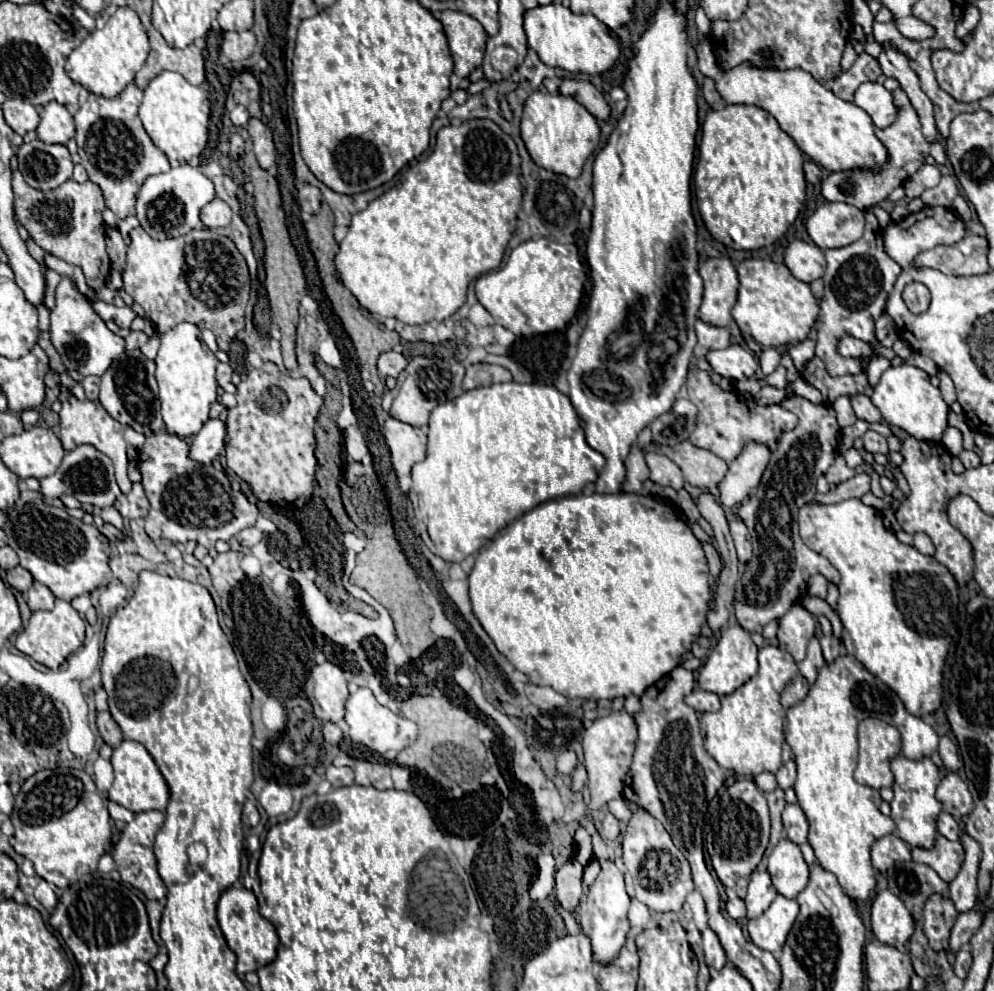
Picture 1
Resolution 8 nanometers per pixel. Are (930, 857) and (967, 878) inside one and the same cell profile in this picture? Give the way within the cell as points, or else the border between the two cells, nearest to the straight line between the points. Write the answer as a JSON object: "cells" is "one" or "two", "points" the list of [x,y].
{"cells":"two","points":[[948,883],[951,883],[955,876],[959,874],[965,859],[965,849],[960,840]]}

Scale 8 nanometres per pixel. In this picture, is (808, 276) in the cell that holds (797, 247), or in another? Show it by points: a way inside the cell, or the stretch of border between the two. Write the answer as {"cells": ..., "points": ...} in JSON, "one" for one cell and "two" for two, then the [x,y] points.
{"cells":"one","points":[[799,267]]}

